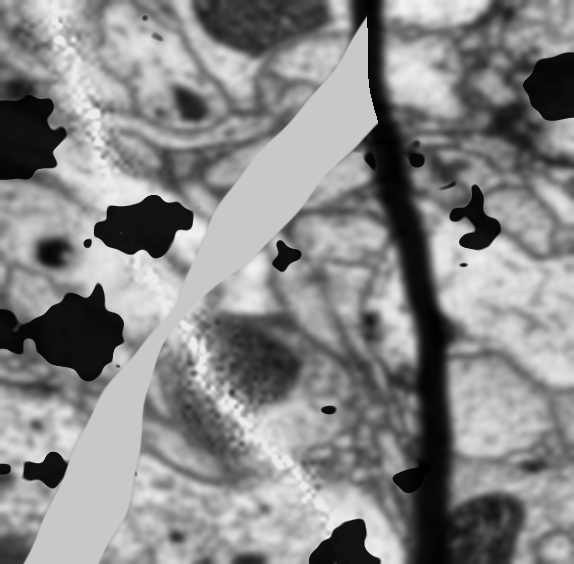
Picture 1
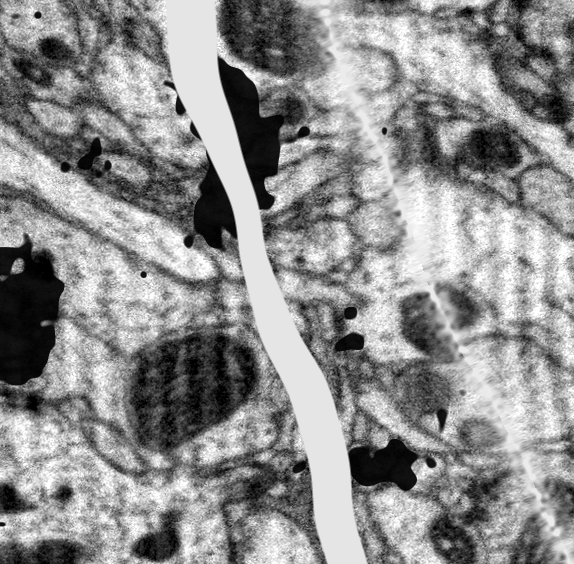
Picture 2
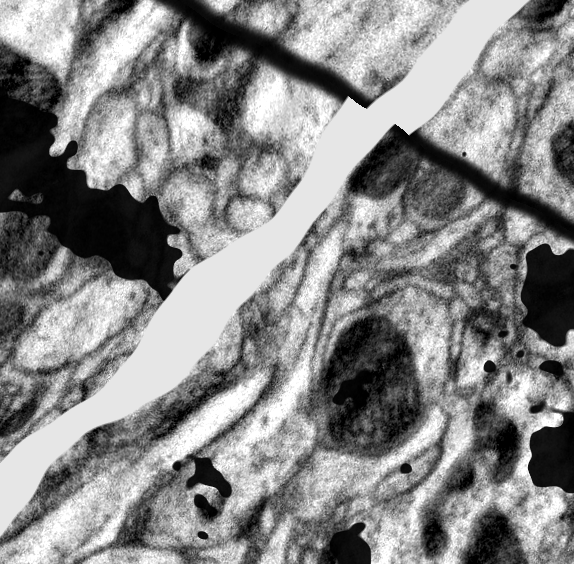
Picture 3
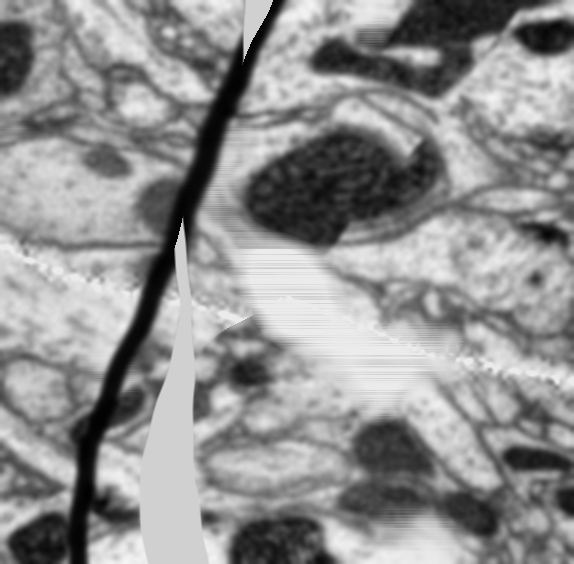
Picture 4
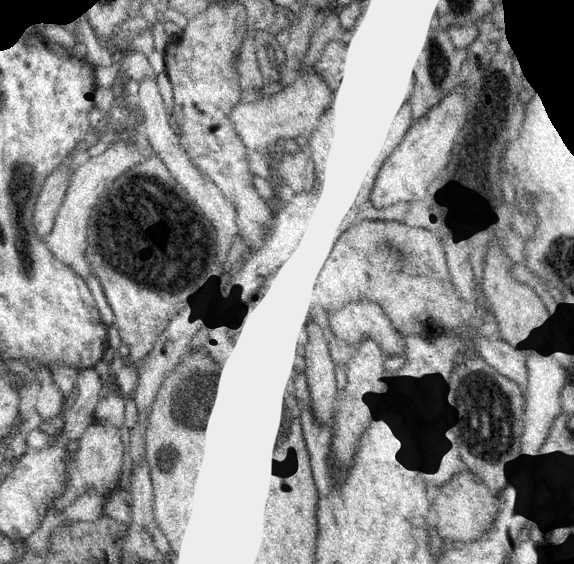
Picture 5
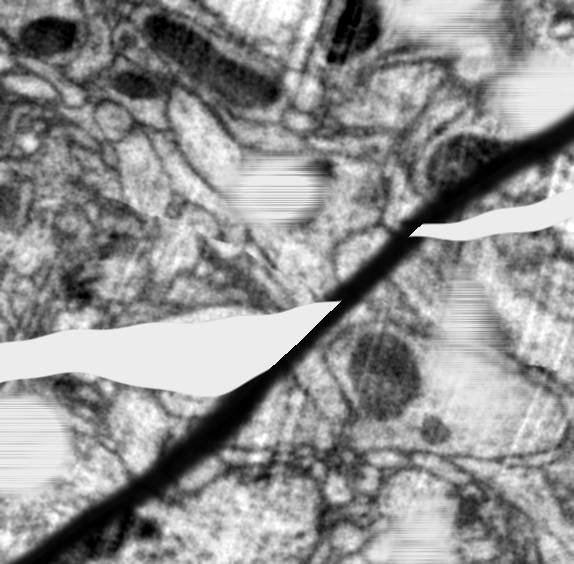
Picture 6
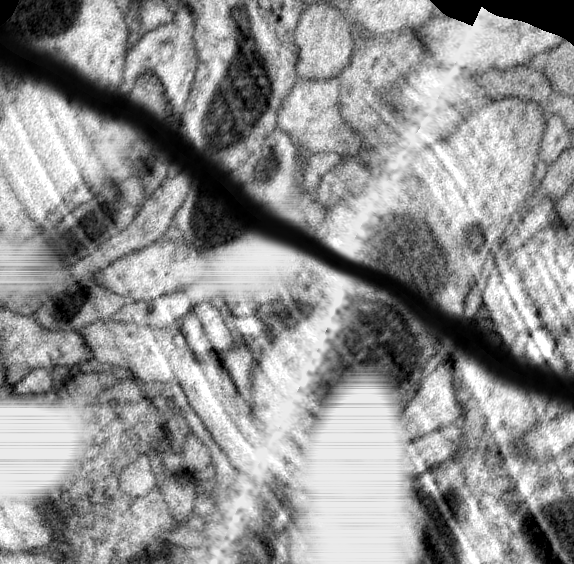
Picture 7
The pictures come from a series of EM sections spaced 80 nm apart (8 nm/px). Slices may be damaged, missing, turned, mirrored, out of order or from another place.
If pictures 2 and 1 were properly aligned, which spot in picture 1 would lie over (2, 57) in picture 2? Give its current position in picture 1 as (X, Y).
(14, 38)

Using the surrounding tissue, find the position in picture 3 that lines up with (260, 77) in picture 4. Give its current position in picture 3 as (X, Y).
(497, 350)

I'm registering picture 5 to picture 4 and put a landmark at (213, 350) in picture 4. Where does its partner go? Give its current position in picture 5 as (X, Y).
(409, 350)

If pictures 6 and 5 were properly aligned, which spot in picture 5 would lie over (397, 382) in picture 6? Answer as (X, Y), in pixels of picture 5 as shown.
(196, 407)

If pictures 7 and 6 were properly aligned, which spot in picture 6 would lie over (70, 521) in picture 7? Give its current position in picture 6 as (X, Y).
(3, 192)

